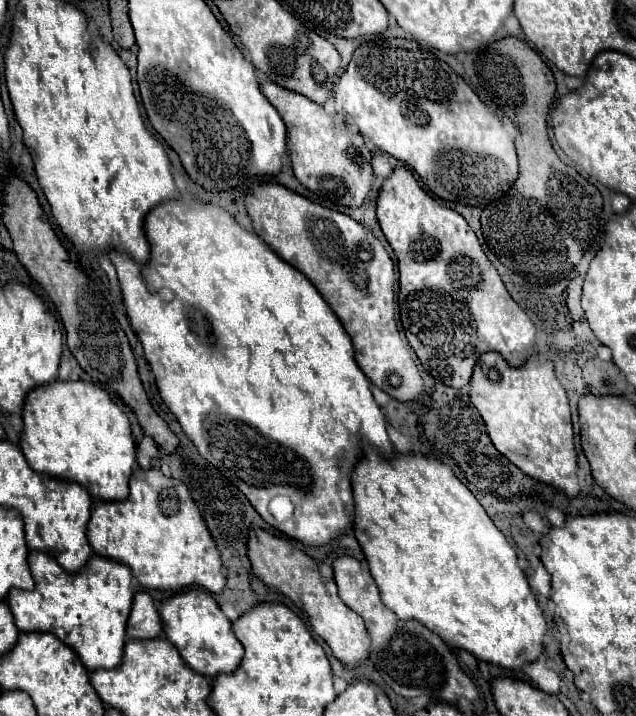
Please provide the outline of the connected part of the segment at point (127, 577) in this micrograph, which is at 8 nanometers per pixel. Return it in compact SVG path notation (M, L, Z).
M30 550L28 564L36 588L34 590L12 588L8 592L8 606L14 614L16 626L26 632L50 632L58 636L64 644L68 644L70 648L74 648L74 652L78 652L80 660L88 666L88 670L116 668L122 662L122 652L126 644L126 620L130 616L132 598L134 598L130 568L116 560L92 554L80 572L66 572L50 554L38 550Z

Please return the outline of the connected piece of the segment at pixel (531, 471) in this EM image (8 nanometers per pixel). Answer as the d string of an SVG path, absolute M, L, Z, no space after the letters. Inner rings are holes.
M484 352L470 378L470 402L484 418L488 436L500 454L528 476L552 484L568 496L578 494L570 406L550 360L532 354L520 368L512 368L498 352Z

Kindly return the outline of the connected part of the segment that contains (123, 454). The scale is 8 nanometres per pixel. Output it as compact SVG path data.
M56 378L54 382L34 388L30 394L26 394L22 420L24 430L20 436L20 448L36 472L78 482L90 492L94 500L122 500L128 496L128 480L136 468L136 444L130 432L128 416L118 404L112 402L104 388L84 380Z

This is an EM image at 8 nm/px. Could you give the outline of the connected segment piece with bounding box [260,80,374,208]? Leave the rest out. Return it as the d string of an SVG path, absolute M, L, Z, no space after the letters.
M262 80L260 88L286 124L286 146L294 176L324 200L332 200L350 208L362 206L374 178L370 166L372 154L364 146L362 136L348 132L344 126L338 126L322 106L308 100L306 96L298 96L298 92L280 88L272 80Z

